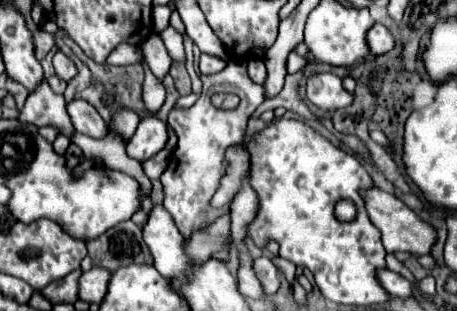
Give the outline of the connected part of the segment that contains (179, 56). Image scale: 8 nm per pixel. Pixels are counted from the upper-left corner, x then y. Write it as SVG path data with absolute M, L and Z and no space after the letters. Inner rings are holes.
M167 26L163 32L161 32L161 38L167 46L167 52L173 60L179 60L179 62L185 62L185 50L183 50L183 36L173 28L173 26Z

